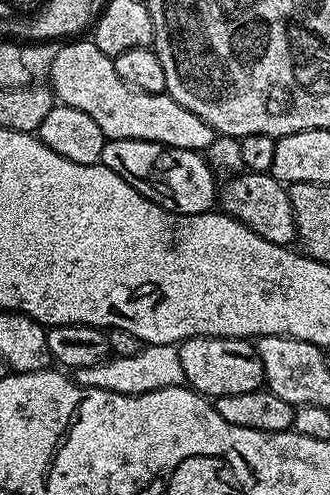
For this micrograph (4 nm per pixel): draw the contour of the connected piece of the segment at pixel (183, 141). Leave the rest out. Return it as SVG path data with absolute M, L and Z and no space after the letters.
M81 40L58 45L61 47L57 55L49 62L47 82L60 105L87 112L87 116L99 124L106 139L147 140L198 152L213 143L215 132L206 122L199 120L195 112L183 108L170 94L148 94L145 90L133 89L121 79L119 72L115 72L110 55L99 52L91 40L77 41Z

